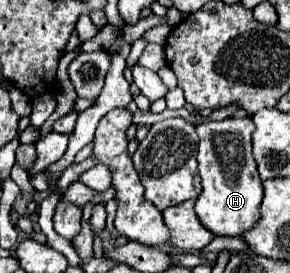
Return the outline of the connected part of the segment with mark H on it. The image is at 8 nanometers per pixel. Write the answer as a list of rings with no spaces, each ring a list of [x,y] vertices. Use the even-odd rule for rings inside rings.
[[[230,117],[224,121],[202,121],[196,125],[200,137],[198,145],[198,173],[202,177],[202,193],[196,199],[196,215],[218,237],[238,237],[254,227],[262,201],[262,179],[252,157],[252,131],[250,117]]]

